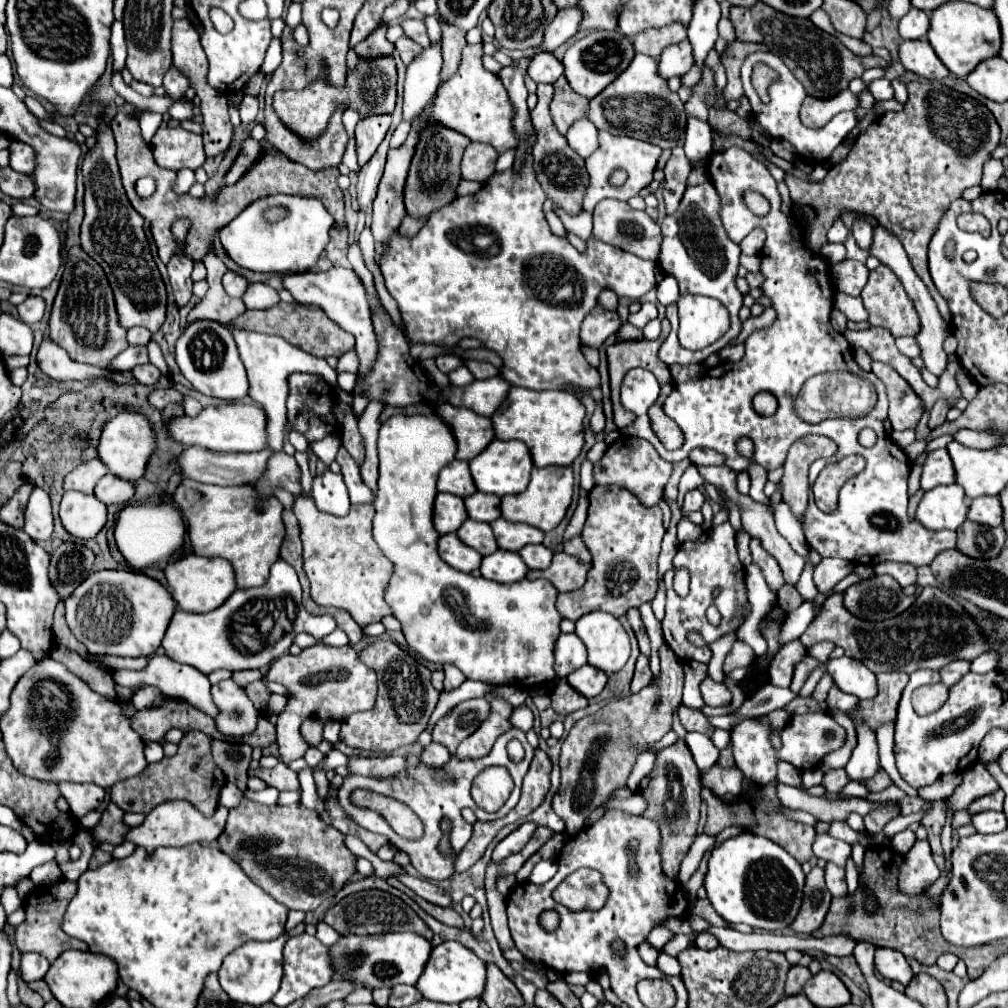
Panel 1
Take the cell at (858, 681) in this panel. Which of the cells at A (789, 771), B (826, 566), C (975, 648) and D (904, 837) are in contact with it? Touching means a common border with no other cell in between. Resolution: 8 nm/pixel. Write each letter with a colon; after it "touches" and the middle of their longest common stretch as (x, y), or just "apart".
A: apart
B: apart
C: touches (862, 662)
D: apart

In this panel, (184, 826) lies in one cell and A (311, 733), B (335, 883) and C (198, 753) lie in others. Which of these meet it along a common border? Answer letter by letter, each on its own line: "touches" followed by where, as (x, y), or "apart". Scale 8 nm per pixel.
A: apart
B: touches (224, 826)
C: touches (191, 803)

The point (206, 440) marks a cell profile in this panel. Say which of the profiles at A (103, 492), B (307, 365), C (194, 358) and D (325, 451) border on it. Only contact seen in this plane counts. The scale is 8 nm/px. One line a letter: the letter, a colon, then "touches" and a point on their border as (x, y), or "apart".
A: apart
B: touches (266, 416)
C: touches (236, 400)
D: apart

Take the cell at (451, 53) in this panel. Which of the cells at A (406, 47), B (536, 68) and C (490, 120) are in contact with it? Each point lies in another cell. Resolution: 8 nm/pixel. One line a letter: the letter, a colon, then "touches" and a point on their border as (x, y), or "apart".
A: apart
B: apart
C: touches (458, 63)

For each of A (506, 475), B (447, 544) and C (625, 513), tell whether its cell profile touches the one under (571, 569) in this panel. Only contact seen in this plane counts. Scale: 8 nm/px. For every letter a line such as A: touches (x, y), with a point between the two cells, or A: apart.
A: apart
B: apart
C: touches (582, 585)

